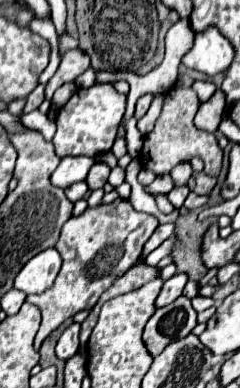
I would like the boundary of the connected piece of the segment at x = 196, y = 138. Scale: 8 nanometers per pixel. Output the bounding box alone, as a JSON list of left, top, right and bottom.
[141,82,223,176]

